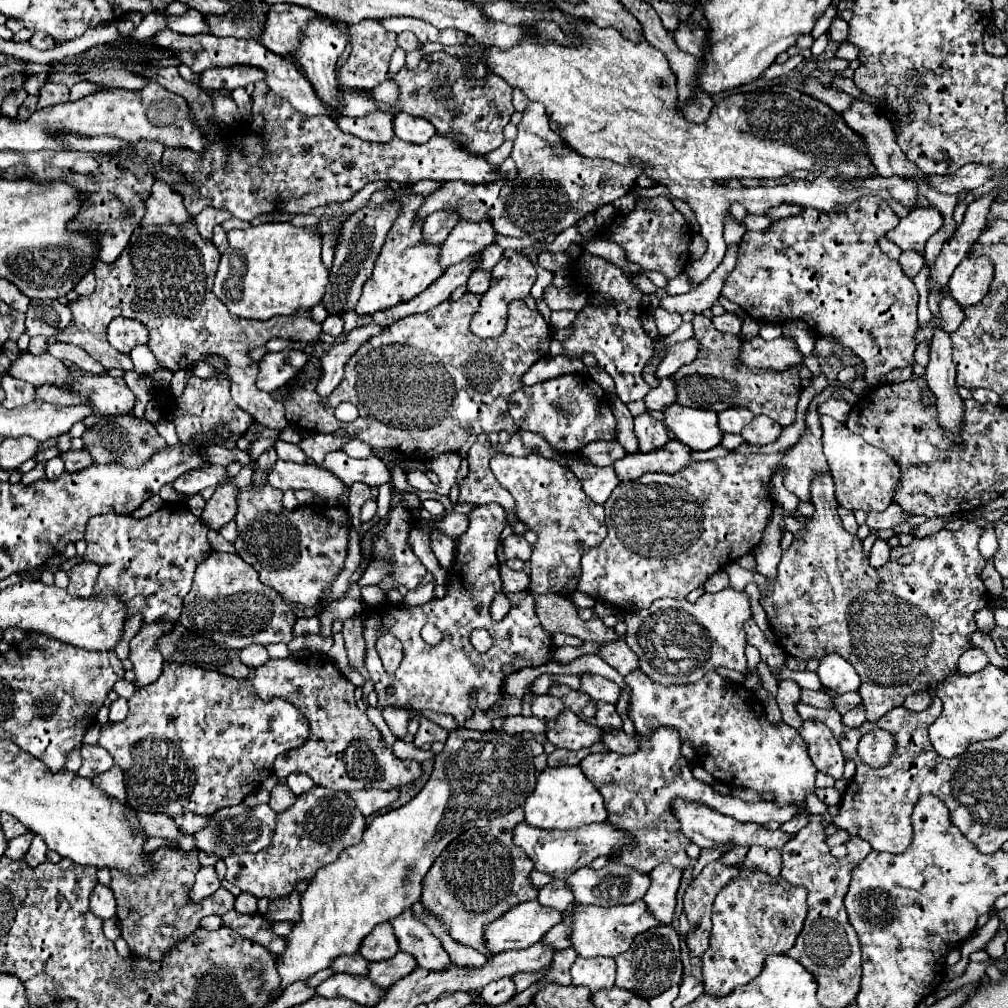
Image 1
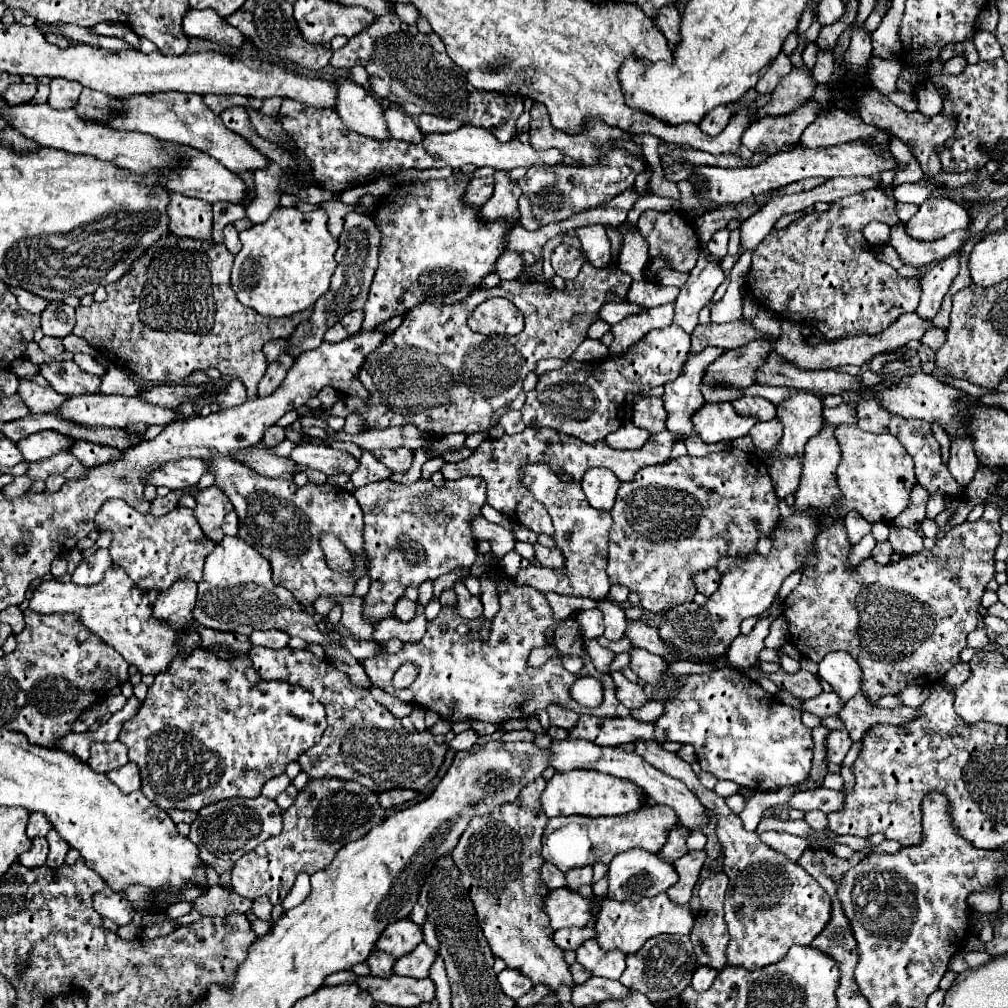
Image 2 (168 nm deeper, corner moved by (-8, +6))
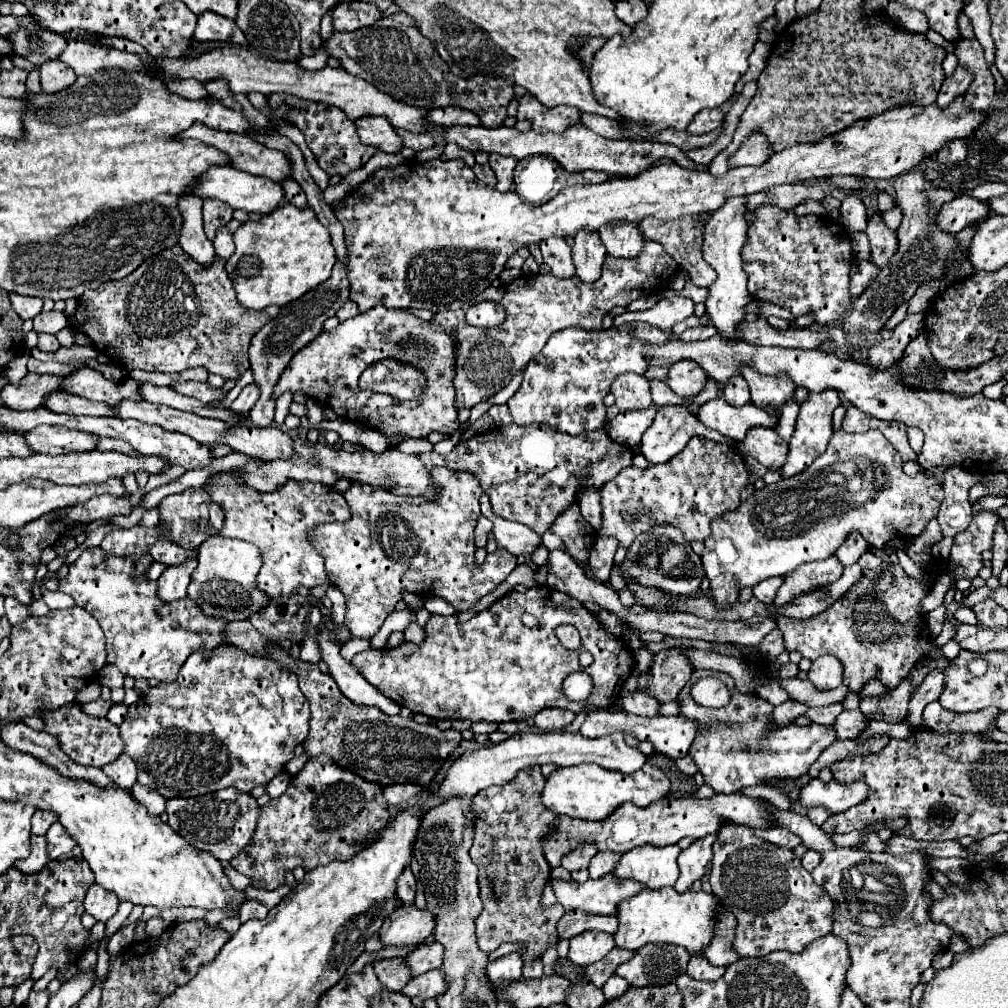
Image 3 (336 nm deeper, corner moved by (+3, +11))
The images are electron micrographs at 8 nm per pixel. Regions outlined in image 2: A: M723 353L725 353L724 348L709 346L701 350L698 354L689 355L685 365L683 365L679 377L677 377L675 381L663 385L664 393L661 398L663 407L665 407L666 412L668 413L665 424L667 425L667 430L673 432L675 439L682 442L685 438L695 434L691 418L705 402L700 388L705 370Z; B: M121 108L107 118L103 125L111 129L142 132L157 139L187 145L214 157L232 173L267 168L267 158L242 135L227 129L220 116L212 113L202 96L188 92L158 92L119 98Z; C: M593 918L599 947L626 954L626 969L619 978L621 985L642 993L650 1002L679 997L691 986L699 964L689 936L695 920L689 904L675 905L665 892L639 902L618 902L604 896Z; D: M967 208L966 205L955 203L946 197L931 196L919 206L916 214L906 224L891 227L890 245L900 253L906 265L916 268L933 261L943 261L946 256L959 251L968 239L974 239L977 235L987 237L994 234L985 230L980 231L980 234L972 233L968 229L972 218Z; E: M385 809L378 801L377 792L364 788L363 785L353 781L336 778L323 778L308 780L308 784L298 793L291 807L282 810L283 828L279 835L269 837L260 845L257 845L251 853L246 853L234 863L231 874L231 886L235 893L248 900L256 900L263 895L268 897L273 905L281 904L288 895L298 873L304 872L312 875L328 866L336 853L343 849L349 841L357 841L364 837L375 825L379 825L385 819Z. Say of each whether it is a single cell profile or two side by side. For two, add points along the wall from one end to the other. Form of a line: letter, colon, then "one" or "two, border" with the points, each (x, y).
A: one
B: one
C: two, border (688, 936), (666, 933), (654, 935), (635, 952), (626, 955)
D: two, border (905, 224), (904, 228), (913, 237), (924, 241), (939, 238), (957, 228), (967, 228)
E: one

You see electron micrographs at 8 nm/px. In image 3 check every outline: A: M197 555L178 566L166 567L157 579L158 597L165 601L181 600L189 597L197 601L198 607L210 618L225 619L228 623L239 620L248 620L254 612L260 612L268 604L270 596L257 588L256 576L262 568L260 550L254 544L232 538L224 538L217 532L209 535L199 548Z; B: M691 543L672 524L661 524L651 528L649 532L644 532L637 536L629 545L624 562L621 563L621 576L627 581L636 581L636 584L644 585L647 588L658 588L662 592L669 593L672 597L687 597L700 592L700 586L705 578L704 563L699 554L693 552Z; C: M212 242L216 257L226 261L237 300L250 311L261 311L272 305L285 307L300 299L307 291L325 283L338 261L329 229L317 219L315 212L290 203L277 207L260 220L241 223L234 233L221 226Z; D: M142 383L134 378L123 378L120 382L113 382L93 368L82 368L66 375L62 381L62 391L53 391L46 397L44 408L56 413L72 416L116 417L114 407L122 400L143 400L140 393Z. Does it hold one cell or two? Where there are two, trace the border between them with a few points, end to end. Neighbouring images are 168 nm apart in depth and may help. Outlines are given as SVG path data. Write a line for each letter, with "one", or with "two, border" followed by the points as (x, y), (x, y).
A: two, border (195, 555), (197, 564), (190, 573), (189, 582), (186, 587), (188, 596)
B: one
C: two, border (232, 233), (235, 249), (228, 258), (228, 261)
D: two, border (63, 390), (88, 399), (108, 403), (113, 407)

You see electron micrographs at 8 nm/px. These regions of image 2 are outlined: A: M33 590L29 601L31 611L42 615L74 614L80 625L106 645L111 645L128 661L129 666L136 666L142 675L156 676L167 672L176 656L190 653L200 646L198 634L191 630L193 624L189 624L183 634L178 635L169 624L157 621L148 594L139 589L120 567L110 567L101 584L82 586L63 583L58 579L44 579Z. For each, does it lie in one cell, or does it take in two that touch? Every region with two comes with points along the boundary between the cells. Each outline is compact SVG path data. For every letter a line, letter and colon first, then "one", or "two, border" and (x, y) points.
A: one

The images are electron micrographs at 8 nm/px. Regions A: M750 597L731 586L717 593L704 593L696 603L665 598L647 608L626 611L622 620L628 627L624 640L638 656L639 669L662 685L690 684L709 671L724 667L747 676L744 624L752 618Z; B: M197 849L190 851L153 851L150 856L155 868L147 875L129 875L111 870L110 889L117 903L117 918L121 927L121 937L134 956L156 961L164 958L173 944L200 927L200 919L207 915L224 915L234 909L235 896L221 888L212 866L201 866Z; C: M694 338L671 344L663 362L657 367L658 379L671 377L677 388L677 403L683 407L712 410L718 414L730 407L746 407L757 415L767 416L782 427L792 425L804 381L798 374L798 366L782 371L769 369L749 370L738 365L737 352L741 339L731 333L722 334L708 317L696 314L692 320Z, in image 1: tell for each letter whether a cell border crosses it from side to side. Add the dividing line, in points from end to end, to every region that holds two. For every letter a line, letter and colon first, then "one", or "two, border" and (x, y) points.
A: one
B: two, border (200, 865), (194, 875), (188, 897), (193, 902), (199, 902), (221, 888)
C: two, border (694, 338), (699, 343), (698, 353), (673, 376)

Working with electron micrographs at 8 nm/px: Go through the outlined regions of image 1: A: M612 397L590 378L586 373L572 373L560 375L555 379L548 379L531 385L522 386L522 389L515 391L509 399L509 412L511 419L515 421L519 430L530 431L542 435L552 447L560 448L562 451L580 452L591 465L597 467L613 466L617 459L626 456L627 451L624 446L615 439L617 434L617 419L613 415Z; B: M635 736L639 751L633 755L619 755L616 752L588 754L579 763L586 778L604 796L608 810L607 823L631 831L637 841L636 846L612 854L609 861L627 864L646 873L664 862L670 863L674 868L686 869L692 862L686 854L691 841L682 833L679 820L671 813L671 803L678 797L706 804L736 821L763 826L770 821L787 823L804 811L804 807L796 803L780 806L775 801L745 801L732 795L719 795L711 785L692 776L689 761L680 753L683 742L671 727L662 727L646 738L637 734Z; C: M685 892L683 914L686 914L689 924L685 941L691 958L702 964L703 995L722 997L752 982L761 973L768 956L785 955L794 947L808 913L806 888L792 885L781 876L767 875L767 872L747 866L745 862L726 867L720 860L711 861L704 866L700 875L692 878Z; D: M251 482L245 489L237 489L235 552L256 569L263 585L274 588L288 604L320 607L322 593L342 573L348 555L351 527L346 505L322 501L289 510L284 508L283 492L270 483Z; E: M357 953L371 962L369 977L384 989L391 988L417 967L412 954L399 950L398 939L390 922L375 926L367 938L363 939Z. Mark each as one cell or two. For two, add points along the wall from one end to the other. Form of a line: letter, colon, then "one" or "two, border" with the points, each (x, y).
A: two, border (614, 439), (594, 440), (578, 451)
B: one
C: two, border (736, 866), (737, 874), (715, 895), (710, 913), (712, 923), (710, 941), (700, 960)
D: one
E: two, border (398, 949), (389, 958), (371, 962)

